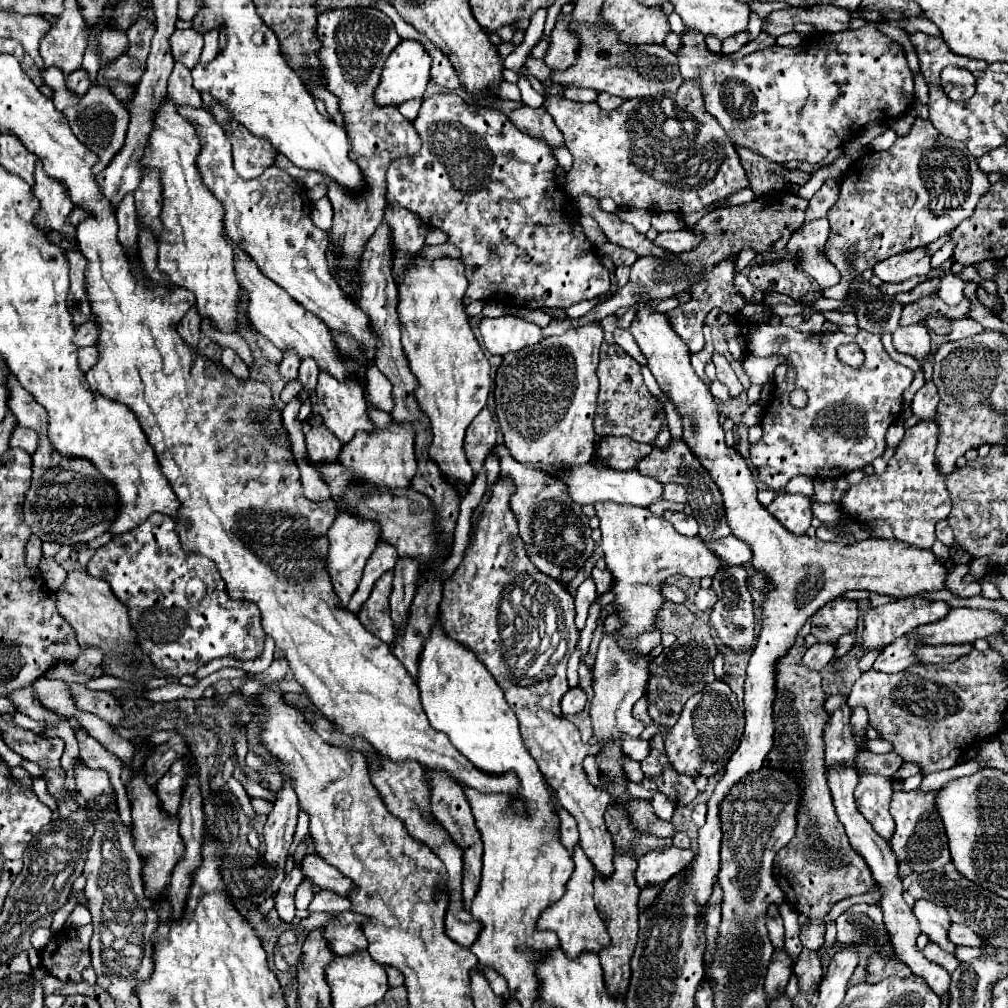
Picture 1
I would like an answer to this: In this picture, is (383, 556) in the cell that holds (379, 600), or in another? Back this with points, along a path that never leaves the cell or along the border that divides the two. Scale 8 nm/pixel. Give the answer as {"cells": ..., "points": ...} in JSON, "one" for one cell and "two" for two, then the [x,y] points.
{"cells":"two","points":[[357,615],[361,611],[363,604],[369,599],[375,582],[383,574],[385,574],[385,572],[388,572],[389,570],[393,571]]}

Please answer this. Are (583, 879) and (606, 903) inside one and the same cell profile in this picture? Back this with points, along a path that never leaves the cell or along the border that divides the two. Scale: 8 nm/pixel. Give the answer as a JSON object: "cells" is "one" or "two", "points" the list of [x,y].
{"cells":"two","points":[[596,873],[594,899],[599,916],[605,921],[610,936],[609,948],[602,949],[598,954]]}

